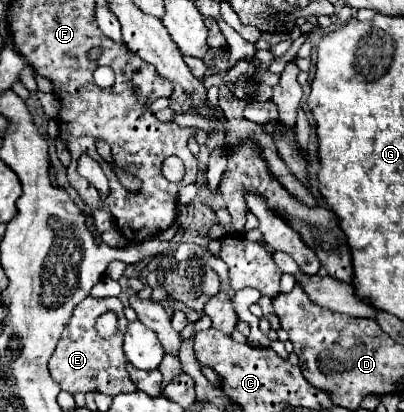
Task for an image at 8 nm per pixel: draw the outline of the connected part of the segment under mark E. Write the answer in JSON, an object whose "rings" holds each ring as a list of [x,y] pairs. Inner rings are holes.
{"rings":[[[94,296],[84,298],[74,308],[72,318],[68,320],[62,332],[62,338],[58,340],[58,348],[48,362],[50,374],[60,384],[60,388],[70,394],[102,392],[108,396],[138,390],[126,374],[126,354],[122,350],[122,334],[126,332],[126,326],[128,326],[128,320],[124,318],[122,302],[118,298],[94,298]],[[104,312],[114,312],[118,316],[118,332],[112,338],[98,336],[94,328],[98,316],[102,316]]]}

